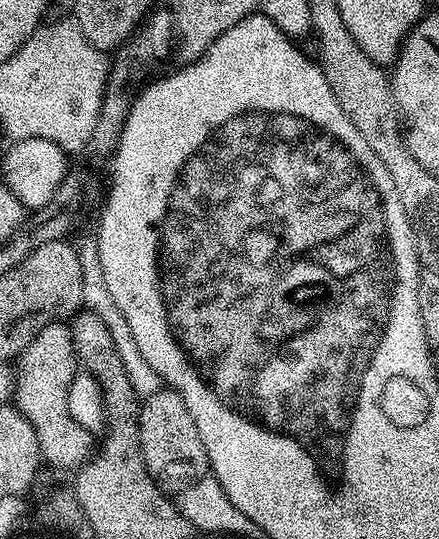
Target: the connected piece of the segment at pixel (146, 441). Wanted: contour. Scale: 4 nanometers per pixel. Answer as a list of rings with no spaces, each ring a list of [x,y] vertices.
[[[164,389],[142,400],[139,408],[139,436],[145,465],[153,481],[165,493],[182,493],[208,474],[205,441],[201,441],[201,433],[197,433],[197,421],[193,421],[178,391]]]

